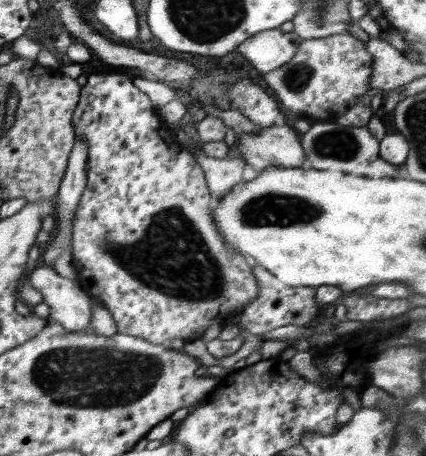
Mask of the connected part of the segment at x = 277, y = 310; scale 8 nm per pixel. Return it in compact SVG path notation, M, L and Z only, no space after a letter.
M253 264L253 266L253 275L255 275L259 288L258 297L246 305L239 327L243 327L248 333L258 335L290 324L305 328L305 325L316 319L320 305L316 303L316 290L314 288L311 286L292 288L280 282L262 265Z

